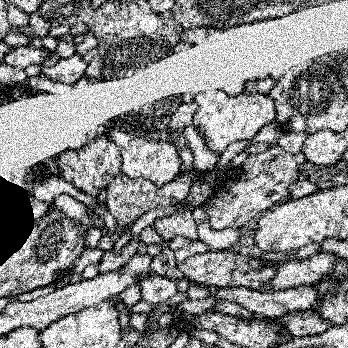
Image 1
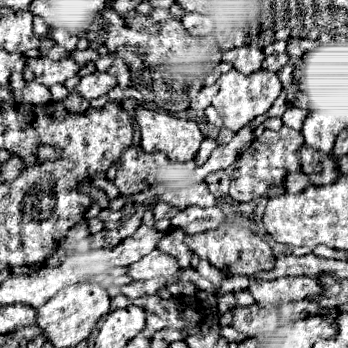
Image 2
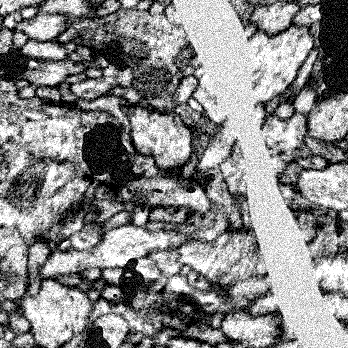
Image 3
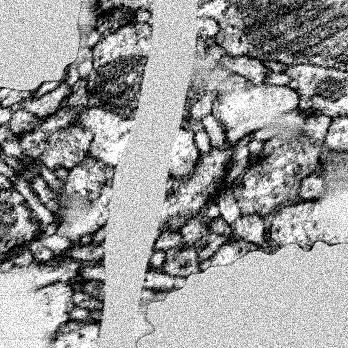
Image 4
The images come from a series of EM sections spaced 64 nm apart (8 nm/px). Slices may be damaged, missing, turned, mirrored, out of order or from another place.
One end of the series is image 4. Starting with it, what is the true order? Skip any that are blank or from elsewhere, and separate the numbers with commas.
4, 1, 2, 3

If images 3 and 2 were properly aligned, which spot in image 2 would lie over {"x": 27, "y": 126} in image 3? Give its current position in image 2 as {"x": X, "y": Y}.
{"x": 37, "y": 132}

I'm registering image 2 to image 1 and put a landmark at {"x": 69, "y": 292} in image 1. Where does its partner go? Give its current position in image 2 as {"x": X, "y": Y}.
{"x": 65, "y": 266}

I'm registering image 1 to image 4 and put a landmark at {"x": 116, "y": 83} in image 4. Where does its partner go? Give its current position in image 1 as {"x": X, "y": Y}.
{"x": 126, "y": 63}

